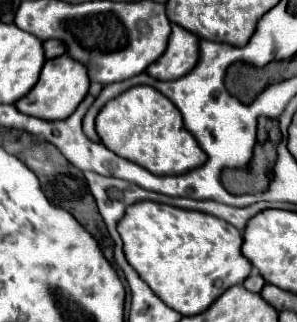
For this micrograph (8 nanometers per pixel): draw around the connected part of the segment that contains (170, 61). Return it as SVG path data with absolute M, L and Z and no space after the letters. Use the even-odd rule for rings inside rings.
M173 25L167 51L159 61L147 67L147 73L161 81L173 81L187 75L199 61L199 37Z

